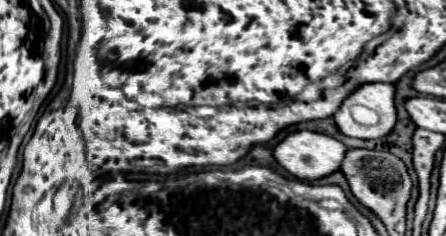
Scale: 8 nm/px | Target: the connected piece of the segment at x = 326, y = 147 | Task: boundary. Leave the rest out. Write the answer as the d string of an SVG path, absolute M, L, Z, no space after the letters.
M301 129L301 131L293 131L289 133L287 137L283 137L275 147L273 147L273 157L275 161L291 171L293 177L305 181L313 181L313 179L321 179L333 171L339 171L339 165L343 161L343 155L345 155L347 147L339 141L335 141L333 137L325 135L325 133L317 133L317 131L307 131L307 129Z

